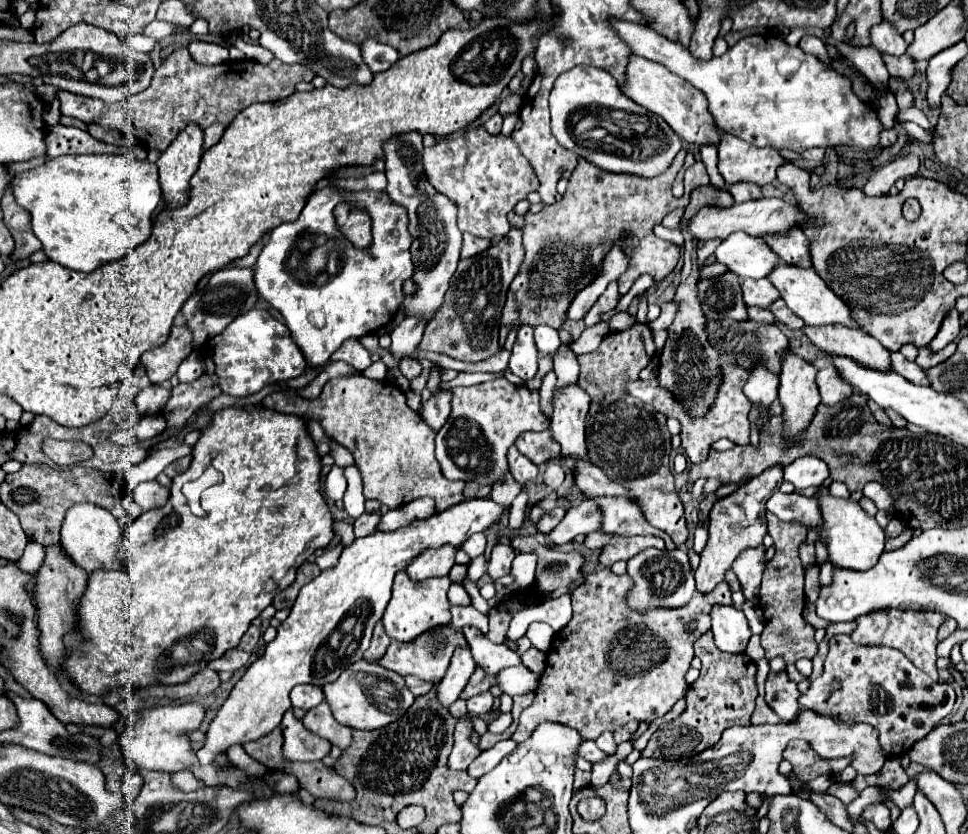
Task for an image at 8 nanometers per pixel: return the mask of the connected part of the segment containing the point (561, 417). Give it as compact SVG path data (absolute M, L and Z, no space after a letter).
M569 389L565 397L553 399L555 411L551 419L553 439L561 445L561 455L567 459L583 459L587 457L587 443L585 443L585 415L589 413L591 397L581 389Z

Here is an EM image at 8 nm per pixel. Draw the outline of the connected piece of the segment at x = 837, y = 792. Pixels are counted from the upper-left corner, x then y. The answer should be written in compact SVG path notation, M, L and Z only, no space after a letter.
M837 781L831 783L831 787L827 789L827 793L833 795L833 797L837 797L837 799L841 799L845 805L849 805L853 799L859 797L859 791L851 783L837 783Z

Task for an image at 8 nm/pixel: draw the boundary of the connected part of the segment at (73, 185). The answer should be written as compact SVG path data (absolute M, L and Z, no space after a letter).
M129 153L123 155L65 155L47 159L41 167L13 177L17 203L33 217L33 231L39 237L45 255L73 271L91 273L97 267L125 257L151 237L151 219L161 203L157 165L139 161Z

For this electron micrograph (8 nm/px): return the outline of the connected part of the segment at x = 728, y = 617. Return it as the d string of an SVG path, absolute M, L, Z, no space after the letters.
M713 607L711 611L711 631L715 635L715 645L727 653L743 653L751 639L751 631L747 627L747 617L743 611L735 607Z

